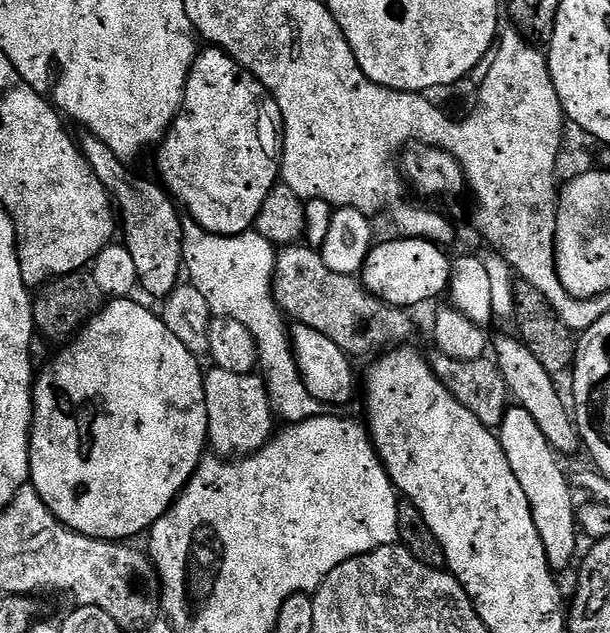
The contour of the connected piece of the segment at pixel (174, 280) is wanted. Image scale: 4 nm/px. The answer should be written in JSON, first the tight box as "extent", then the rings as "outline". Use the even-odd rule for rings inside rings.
{"extent":[79,132,183,300],"outline":[[[88,132],[82,133],[82,135],[82,138],[79,138],[81,152],[95,172],[95,176],[99,176],[109,197],[113,199],[116,213],[119,215],[120,233],[121,230],[125,233],[123,245],[127,248],[127,252],[131,252],[131,260],[135,260],[135,272],[140,289],[142,291],[145,289],[151,297],[157,298],[156,300],[168,298],[169,293],[179,285],[183,278],[181,261],[181,223],[183,218],[178,207],[156,181],[153,181],[154,183],[144,182],[141,178],[133,178],[132,172],[125,167],[128,165],[119,156],[115,156],[115,152],[111,152],[111,148],[107,148],[107,144],[103,144],[103,140],[99,140]]]}

